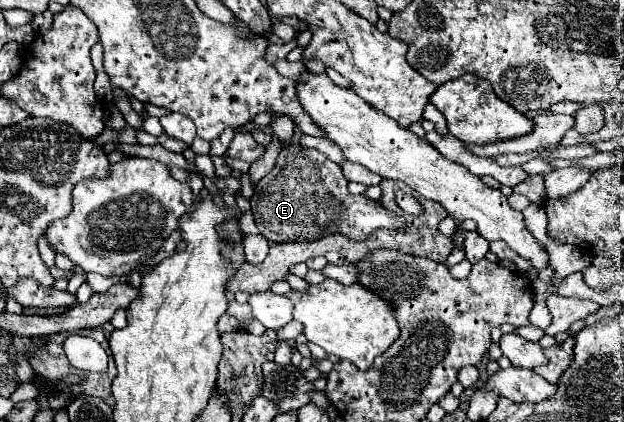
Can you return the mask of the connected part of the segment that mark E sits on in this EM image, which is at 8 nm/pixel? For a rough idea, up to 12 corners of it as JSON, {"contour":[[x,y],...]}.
{"contour":[[281,145],[251,209],[273,243],[403,229],[337,163]]}

